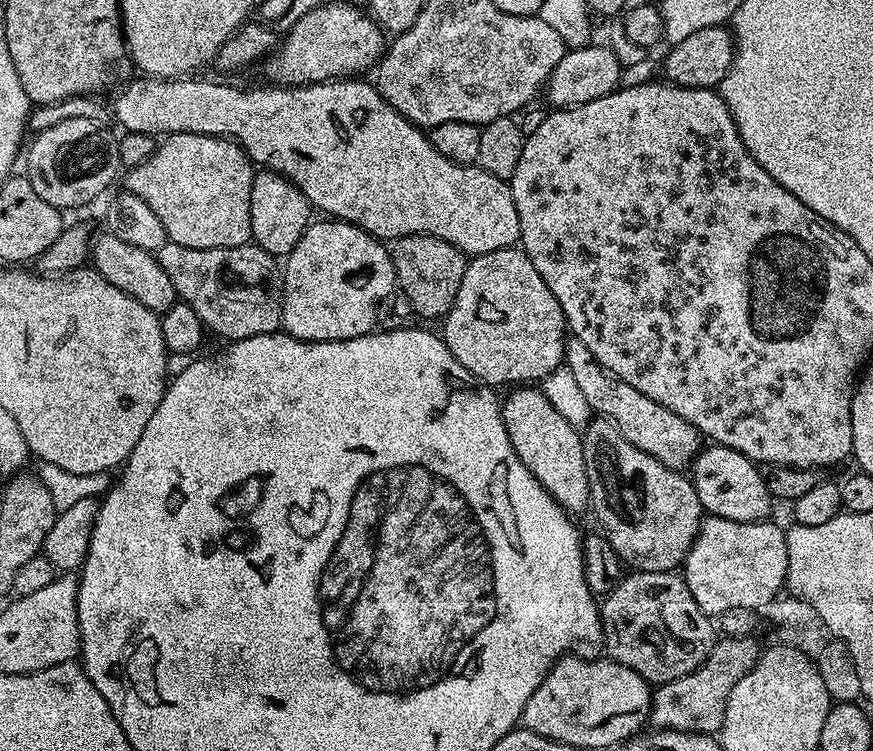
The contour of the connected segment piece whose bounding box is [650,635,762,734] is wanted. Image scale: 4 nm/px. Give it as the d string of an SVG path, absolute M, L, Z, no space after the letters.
M755 635L717 639L710 655L693 672L659 685L652 697L651 723L657 729L669 732L719 733L726 718L730 690L734 690L734 686L738 686L738 682L742 682L742 678L746 678L760 661L762 644L756 639Z

